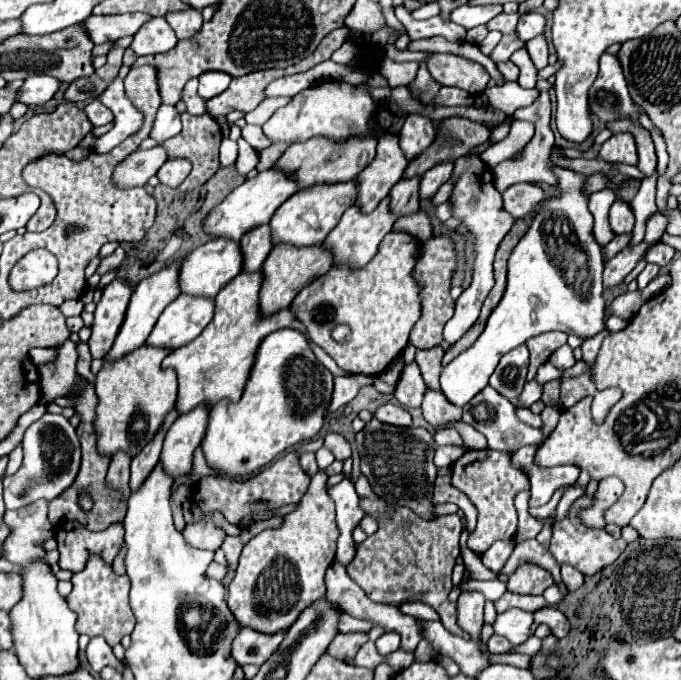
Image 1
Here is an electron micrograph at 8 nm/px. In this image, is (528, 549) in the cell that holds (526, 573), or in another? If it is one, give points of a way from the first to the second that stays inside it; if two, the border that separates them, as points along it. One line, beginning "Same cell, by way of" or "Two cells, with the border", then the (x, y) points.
Two cells, with the border (509, 576), (522, 563), (534, 563), (550, 571), (555, 584)

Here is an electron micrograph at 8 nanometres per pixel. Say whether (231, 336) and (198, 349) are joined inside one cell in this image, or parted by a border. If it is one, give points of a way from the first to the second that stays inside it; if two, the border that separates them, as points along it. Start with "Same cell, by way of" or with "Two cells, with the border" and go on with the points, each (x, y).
Same cell, by way of (209, 348)

